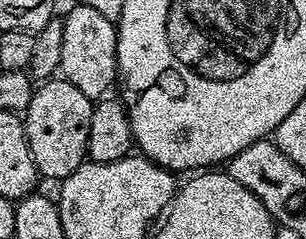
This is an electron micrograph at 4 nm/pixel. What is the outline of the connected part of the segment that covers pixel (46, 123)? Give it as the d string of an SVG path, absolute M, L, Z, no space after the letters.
M52 77L40 82L32 90L31 100L27 110L22 112L21 118L25 137L29 141L29 153L33 153L35 168L39 170L39 174L44 180L62 181L67 179L87 159L87 138L89 137L89 117L92 106L93 100L85 97L85 93L81 93L81 89L77 89L77 85L73 85L62 77Z

